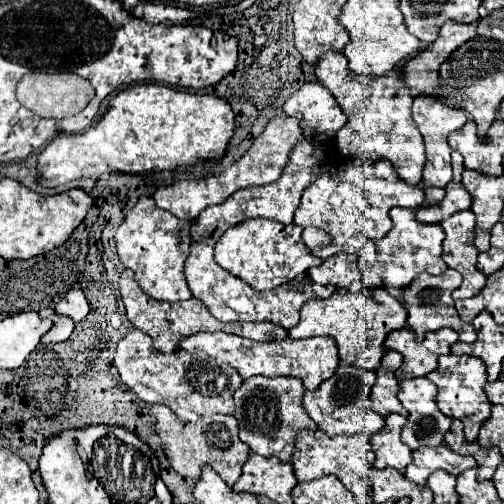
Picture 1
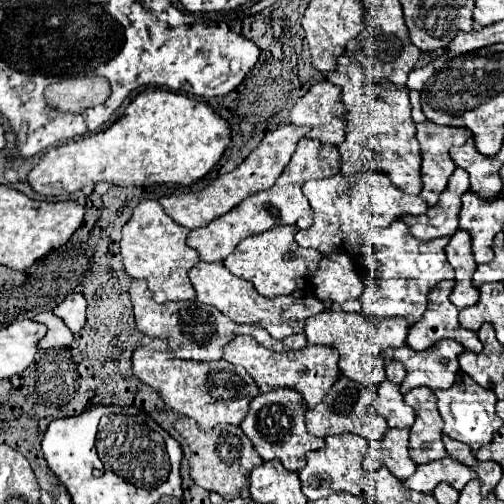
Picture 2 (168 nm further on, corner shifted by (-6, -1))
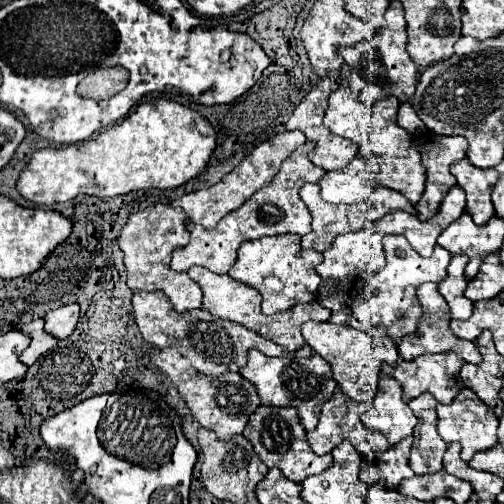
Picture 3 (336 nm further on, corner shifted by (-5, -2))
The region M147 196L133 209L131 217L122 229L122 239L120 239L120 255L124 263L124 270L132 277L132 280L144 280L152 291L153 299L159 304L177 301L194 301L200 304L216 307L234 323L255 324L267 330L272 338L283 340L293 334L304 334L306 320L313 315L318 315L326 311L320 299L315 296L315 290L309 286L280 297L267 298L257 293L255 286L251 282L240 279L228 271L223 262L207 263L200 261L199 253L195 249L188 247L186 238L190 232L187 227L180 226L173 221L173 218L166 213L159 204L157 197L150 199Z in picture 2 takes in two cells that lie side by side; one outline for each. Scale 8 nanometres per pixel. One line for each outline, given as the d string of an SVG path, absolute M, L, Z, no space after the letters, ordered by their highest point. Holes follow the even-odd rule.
M147 196L133 209L131 217L122 229L120 239L120 255L124 270L132 280L144 280L152 291L153 299L159 304L177 301L194 301L196 292L188 271L199 263L199 253L188 247L186 238L190 232L187 227L180 226L166 213L157 197Z
M199 261L188 271L188 277L195 289L196 300L200 304L216 307L234 323L260 325L272 338L278 340L283 340L293 334L304 334L306 320L326 311L326 306L315 296L315 290L311 286L295 291L291 295L263 297L257 293L251 282L240 279L228 271L223 262Z

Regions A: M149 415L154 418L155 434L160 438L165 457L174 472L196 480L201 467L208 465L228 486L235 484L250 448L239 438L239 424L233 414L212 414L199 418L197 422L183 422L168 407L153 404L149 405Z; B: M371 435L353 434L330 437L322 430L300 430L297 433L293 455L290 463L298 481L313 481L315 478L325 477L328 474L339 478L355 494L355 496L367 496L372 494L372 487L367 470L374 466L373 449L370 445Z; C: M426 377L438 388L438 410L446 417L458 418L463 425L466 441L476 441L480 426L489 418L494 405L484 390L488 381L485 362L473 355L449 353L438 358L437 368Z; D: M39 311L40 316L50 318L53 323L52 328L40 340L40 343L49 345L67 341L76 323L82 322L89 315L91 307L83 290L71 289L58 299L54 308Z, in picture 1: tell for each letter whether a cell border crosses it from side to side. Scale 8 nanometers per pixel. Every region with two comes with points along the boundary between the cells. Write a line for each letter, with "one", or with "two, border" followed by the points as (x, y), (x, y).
A: one
B: one
C: one
D: two, border (53, 309), (65, 315), (76, 322)

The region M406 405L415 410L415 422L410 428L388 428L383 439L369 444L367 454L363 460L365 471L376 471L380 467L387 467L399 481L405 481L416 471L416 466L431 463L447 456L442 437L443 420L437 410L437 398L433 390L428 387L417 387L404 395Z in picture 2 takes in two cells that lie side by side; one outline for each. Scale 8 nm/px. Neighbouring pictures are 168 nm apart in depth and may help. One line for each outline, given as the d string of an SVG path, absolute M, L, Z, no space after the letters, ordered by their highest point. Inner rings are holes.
M417 387L414 390L408 391L404 395L406 405L410 405L415 410L415 422L410 427L409 440L409 456L416 463L416 466L431 463L437 459L443 459L447 456L442 437L443 420L440 419L439 411L437 410L437 398L433 390L428 387Z
M388 428L383 439L369 444L363 460L365 471L387 467L399 481L405 481L416 471L416 463L409 456L410 428Z

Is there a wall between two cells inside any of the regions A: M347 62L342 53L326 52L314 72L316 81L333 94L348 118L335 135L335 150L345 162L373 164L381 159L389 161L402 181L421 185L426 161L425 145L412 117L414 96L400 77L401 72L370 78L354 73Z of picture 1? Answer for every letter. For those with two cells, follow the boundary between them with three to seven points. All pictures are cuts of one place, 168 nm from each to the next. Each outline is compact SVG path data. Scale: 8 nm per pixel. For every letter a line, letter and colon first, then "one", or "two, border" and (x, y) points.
A: one

